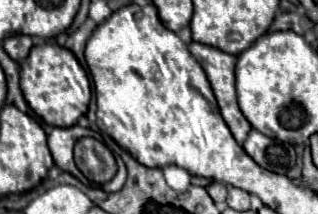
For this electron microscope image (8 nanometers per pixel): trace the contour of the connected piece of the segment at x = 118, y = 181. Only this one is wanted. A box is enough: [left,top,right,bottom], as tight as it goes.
[101,155,127,193]

